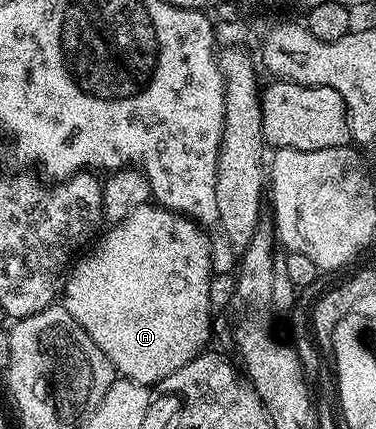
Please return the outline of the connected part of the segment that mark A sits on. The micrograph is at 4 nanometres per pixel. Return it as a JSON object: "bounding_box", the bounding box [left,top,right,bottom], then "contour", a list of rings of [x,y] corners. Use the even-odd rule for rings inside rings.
{"bounding_box":[63,202,215,385],"contour":[[[152,202],[137,207],[123,222],[108,229],[94,251],[86,250],[72,264],[63,284],[63,306],[83,325],[91,341],[103,349],[118,376],[146,385],[164,384],[171,373],[206,350],[211,314],[209,280],[215,272],[209,239],[193,220]]]}

